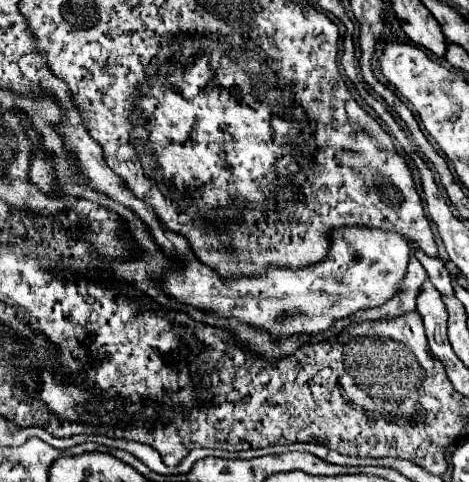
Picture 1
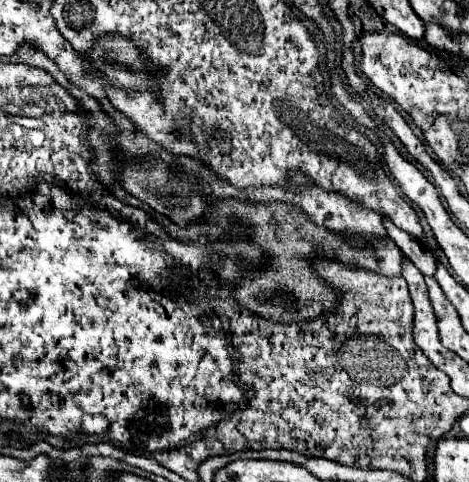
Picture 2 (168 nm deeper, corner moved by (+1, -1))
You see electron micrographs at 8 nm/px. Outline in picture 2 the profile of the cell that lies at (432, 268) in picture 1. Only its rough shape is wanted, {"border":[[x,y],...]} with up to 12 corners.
{"border":[[385,220],[389,238],[427,276],[435,274],[435,256],[419,238]]}

